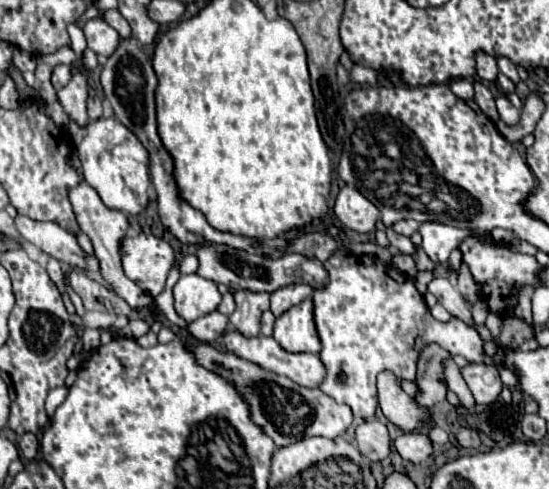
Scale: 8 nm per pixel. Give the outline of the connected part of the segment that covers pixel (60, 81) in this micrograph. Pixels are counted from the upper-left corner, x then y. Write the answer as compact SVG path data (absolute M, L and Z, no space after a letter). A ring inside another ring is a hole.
M57 66L55 72L53 72L53 78L51 78L53 86L63 88L69 80L71 80L71 68L69 66Z

